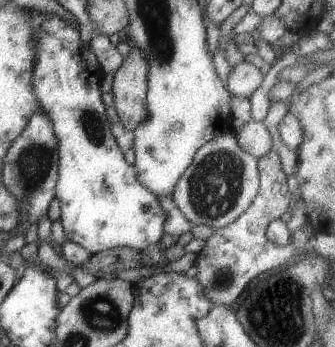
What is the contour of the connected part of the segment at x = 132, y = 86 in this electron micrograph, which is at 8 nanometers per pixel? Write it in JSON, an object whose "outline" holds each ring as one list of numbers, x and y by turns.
{"outline":[[135,45,113,73,109,91,115,113,119,116,120,129,131,132,146,114,144,99,147,91,147,61]]}

